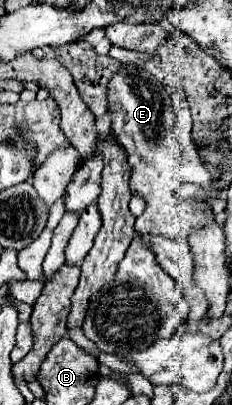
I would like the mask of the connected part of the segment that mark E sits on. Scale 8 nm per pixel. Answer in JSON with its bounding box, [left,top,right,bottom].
[109,65,211,239]

